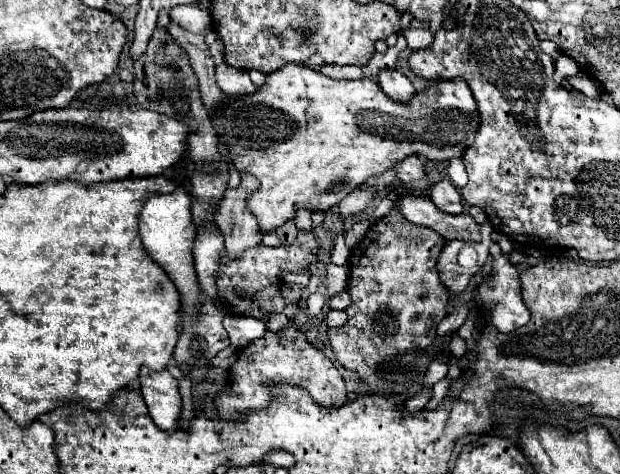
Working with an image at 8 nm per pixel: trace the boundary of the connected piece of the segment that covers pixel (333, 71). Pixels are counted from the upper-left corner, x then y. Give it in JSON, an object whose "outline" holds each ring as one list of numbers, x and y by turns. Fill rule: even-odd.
{"outline":[[323,66,321,72,335,80,359,80,365,78,365,72,359,66]]}

